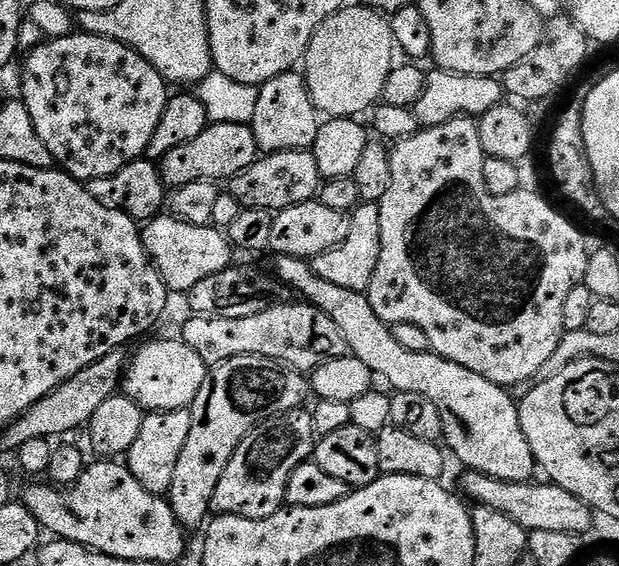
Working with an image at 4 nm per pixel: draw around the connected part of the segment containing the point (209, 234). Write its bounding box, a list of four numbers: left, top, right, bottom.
[142,214,234,293]

